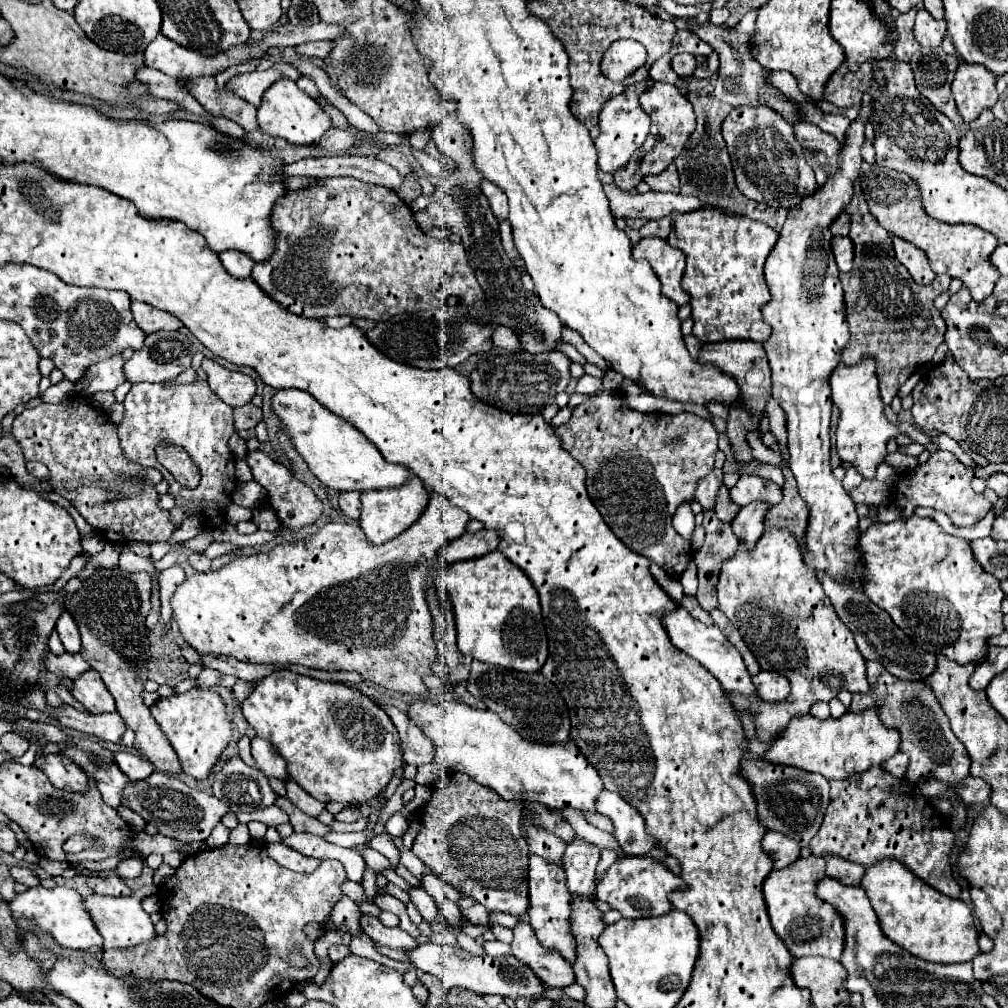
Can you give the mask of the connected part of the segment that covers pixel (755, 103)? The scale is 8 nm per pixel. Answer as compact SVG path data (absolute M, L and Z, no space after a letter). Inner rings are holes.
M758 7L756 9L750 9L742 21L736 25L736 27L726 27L726 29L720 29L716 25L698 25L692 17L688 17L690 25L692 25L692 31L702 39L706 41L714 51L718 51L720 55L720 71L718 71L718 77L716 77L716 83L714 83L714 95L732 105L732 107L760 107L760 105L766 105L766 101L758 95L758 89L762 87L772 87L770 83L770 75L772 71L762 67L756 59L752 59L750 51L744 47L744 41L748 41L752 35L754 35L754 23L756 23L756 17L758 17Z

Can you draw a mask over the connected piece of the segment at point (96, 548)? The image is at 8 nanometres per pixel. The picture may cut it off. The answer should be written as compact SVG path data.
M94 536L93 538L82 538L81 546L85 550L84 552L88 553L89 555L95 555L104 549L106 542L107 541L105 538L102 538L101 540L100 537Z

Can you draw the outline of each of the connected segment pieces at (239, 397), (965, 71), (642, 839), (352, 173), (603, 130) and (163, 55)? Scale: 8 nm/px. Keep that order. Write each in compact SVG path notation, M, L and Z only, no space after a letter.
M204 359L202 361L202 369L208 375L208 385L210 389L228 405L236 407L236 405L244 405L250 403L250 399L256 393L256 383L252 377L238 373L238 371L230 371L222 365L218 365L212 359Z
M960 63L952 81L952 95L962 119L972 123L982 109L990 109L996 103L996 75L980 65Z
M602 791L600 799L596 799L596 811L612 819L614 823L612 835L616 837L618 847L626 855L644 855L654 847L658 847L652 835L646 837L646 825L642 815L620 795Z
M336 155L336 157L320 157L320 159L300 159L292 165L284 167L284 175L310 175L310 177L354 177L364 183L382 185L390 191L400 191L406 181L394 167L374 157L358 157L358 155Z
M642 81L636 85L630 85L630 87L626 87L626 91L622 95L614 97L612 101L606 101L600 111L600 117L598 117L600 135L594 139L594 145L598 149L598 167L604 173L614 173L620 167L624 167L628 163L628 159L632 157L632 153L644 143L644 139L648 135L650 119L638 103L638 97L642 91L646 91L646 85Z
M162 33L148 43L144 51L144 65L150 69L158 69L170 77L186 79L200 75L216 75L232 65L246 63L256 53L248 47L236 47L236 51L228 51L228 55L214 55L212 59L204 59L204 55L196 55L196 51L188 51L178 43L168 41Z

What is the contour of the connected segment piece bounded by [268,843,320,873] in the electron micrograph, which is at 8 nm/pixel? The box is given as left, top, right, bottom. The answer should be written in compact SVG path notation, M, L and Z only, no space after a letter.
M284 843L268 845L268 855L272 855L272 859L276 859L276 863L280 863L282 867L288 867L292 871L302 871L302 873L312 873L320 865L320 859L306 857Z

